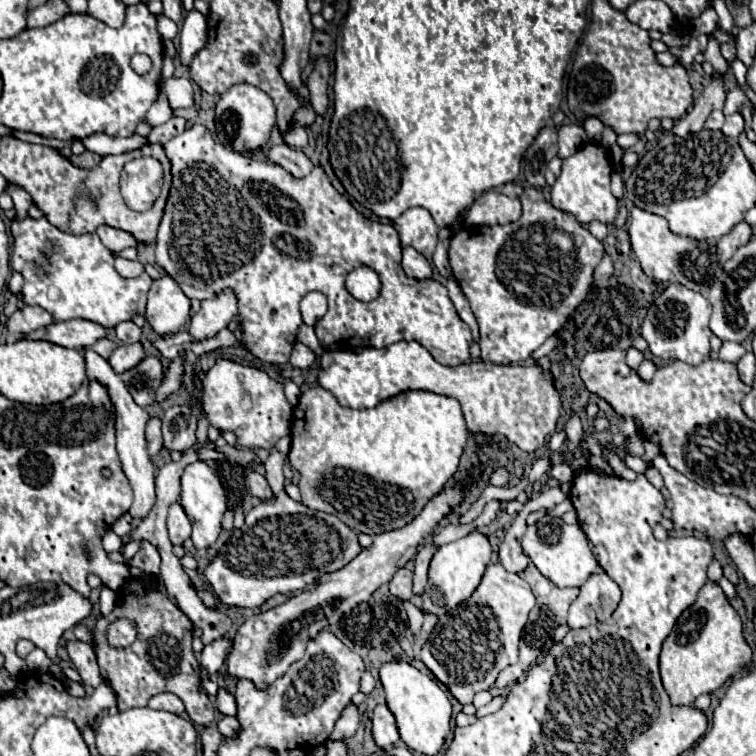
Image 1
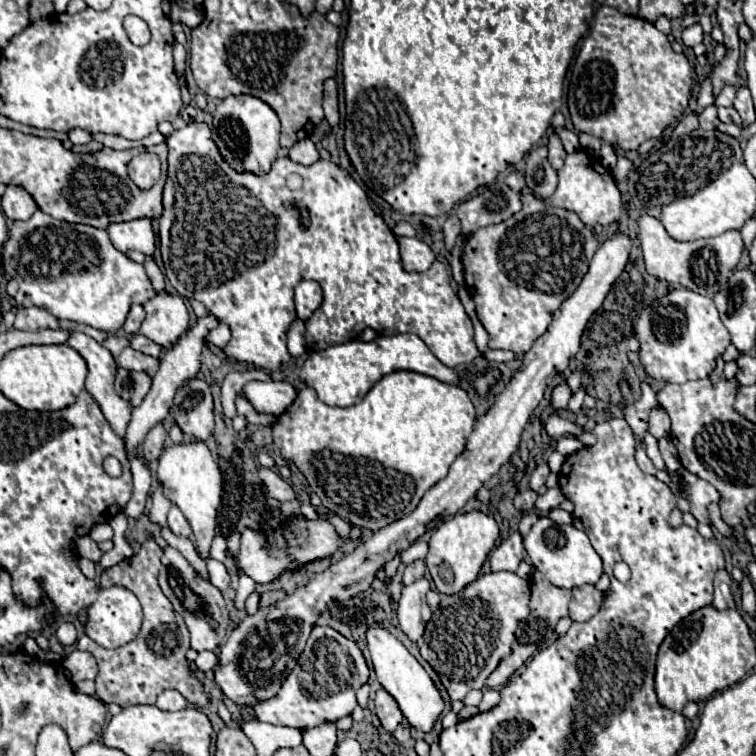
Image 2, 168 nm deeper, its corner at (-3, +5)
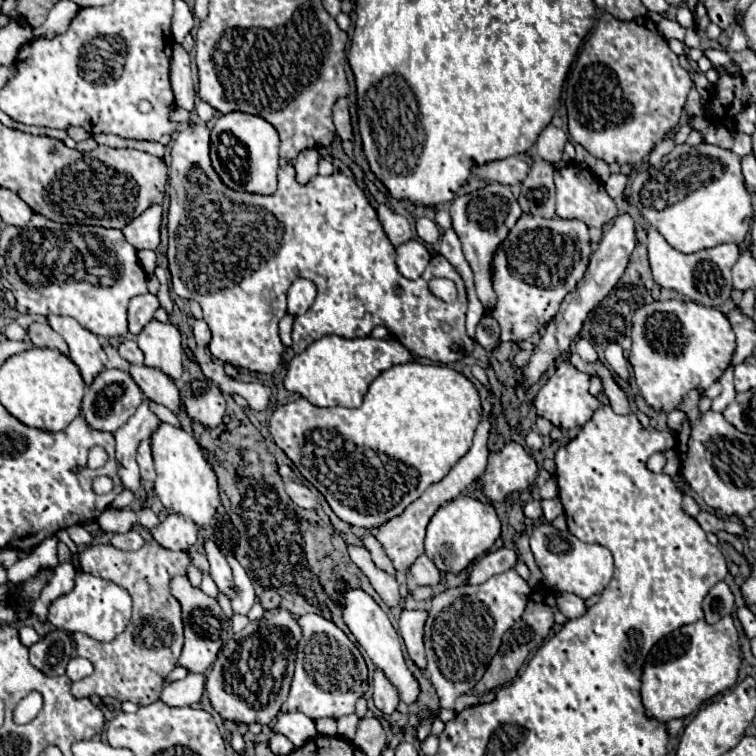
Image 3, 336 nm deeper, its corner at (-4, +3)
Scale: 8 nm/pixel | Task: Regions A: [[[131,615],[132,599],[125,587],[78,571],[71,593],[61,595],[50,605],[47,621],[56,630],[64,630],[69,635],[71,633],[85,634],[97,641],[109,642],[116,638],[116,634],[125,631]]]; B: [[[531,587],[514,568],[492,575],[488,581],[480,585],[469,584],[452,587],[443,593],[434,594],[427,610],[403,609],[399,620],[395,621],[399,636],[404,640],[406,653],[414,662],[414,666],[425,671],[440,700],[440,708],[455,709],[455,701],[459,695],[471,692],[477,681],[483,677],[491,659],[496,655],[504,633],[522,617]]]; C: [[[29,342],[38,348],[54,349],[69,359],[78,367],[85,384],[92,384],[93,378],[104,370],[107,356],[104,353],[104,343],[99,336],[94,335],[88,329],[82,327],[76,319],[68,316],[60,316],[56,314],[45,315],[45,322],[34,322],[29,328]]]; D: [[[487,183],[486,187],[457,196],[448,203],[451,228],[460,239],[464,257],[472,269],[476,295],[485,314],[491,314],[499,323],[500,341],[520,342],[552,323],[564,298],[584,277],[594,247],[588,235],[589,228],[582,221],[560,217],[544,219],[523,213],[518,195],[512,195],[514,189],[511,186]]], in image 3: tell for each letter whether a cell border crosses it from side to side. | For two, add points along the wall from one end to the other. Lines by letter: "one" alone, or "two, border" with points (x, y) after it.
A: one
B: two, border (427, 610), (422, 636), (426, 660), (425, 670)
C: two, border (45, 322), (61, 336), (68, 347), (69, 355)
D: two, border (523, 213), (499, 244), (493, 256), (492, 286), (496, 302), (491, 309), (491, 313)

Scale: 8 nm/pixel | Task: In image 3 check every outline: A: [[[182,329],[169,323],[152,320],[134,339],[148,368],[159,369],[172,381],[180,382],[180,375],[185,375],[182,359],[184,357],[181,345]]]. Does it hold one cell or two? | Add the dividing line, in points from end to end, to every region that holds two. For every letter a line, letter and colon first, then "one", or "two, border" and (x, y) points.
A: one

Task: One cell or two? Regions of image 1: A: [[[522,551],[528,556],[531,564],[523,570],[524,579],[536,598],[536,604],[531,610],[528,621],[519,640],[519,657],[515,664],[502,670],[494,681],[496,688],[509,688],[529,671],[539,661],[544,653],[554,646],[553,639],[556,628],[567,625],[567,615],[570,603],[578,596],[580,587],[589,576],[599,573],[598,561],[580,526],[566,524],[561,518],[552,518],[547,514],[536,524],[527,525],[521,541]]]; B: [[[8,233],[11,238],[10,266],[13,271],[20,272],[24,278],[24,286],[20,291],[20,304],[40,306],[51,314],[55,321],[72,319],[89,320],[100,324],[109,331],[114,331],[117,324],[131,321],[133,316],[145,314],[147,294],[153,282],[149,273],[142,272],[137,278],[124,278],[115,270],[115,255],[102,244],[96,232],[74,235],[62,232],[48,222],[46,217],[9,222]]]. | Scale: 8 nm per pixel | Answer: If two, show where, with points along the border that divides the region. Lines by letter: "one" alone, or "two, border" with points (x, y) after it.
A: two, border (531, 564), (558, 587), (572, 586), (579, 589)
B: one

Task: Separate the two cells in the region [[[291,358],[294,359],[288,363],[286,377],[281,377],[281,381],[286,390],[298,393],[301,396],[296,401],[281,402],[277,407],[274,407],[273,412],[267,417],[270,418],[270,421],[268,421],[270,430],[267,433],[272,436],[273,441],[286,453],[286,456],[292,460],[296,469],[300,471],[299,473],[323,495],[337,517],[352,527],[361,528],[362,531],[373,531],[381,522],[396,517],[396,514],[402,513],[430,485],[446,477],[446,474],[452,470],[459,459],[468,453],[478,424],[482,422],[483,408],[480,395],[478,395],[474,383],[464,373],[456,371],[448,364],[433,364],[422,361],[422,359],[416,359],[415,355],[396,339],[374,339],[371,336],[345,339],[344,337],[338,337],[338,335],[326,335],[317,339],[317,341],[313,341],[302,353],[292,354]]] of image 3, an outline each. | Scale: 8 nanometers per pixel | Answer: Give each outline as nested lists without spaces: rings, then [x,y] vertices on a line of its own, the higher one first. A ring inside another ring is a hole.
[[[326,335],[308,345],[302,353],[292,354],[288,363],[286,377],[282,378],[283,386],[292,393],[298,393],[316,407],[348,407],[362,406],[364,395],[369,385],[382,371],[394,365],[409,363],[415,355],[396,339],[374,339],[363,337],[345,339],[338,335]]]
[[[415,359],[409,363],[394,365],[390,369],[386,369],[386,371],[382,371],[369,385],[368,392],[364,395],[362,406],[358,408],[339,406],[331,408],[316,407],[316,405],[312,405],[312,403],[301,396],[296,401],[281,402],[277,407],[274,407],[273,412],[267,417],[270,418],[270,421],[268,421],[270,430],[267,433],[272,436],[273,441],[286,453],[286,456],[292,460],[296,469],[300,471],[299,473],[323,495],[338,518],[352,527],[361,528],[362,531],[373,531],[381,522],[388,521],[389,518],[396,517],[396,514],[402,513],[430,485],[446,477],[446,474],[452,470],[452,467],[458,463],[459,459],[468,453],[475,431],[483,418],[482,401],[474,386],[474,383],[464,373],[456,371],[448,364],[433,364],[428,361],[422,361],[422,359]]]

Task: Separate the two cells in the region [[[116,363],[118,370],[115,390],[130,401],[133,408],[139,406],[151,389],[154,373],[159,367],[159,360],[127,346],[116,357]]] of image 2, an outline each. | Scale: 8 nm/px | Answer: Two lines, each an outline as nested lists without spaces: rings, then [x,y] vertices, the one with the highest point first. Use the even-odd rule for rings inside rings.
[[[127,346],[116,357],[116,363],[118,368],[123,368],[123,370],[144,371],[154,376],[160,362],[158,359],[150,357],[150,355],[145,355],[145,353],[133,349],[133,347]]]
[[[118,368],[115,379],[115,390],[134,407],[143,402],[151,389],[153,376],[144,371],[127,371]]]

